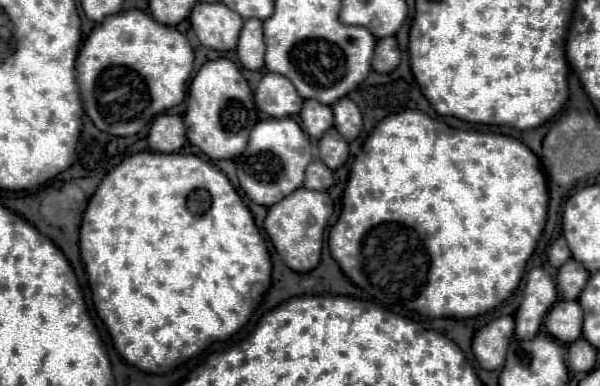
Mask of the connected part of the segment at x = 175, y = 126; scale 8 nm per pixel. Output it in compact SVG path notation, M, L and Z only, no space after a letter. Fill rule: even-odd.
M158 115L148 133L148 147L160 153L176 153L186 141L186 127L178 115Z

